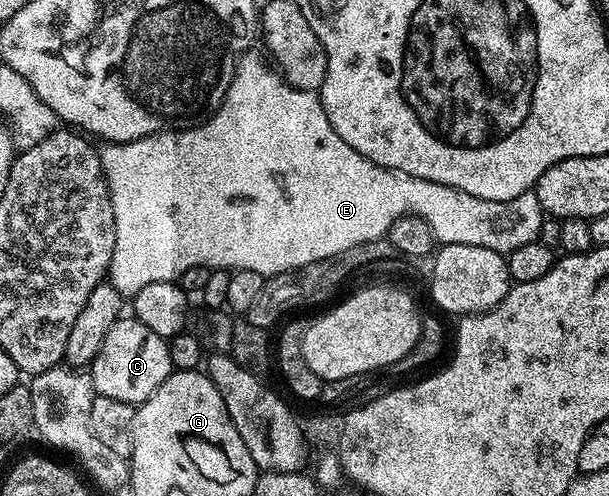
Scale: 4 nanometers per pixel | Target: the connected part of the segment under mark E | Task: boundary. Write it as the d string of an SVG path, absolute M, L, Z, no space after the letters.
M247 50L247 52L240 57L238 65L234 67L234 77L232 82L228 86L226 96L222 100L222 105L217 108L215 112L209 113L208 119L197 124L194 128L184 128L181 132L157 132L151 136L145 136L139 140L133 140L127 144L112 144L107 143L106 149L101 149L100 157L102 159L102 175L104 177L104 183L107 193L110 198L110 205L112 206L112 218L114 219L114 249L112 250L112 258L110 259L110 271L108 273L108 283L110 283L116 291L122 293L123 297L133 298L137 292L144 290L144 286L148 286L152 282L168 282L169 280L177 281L184 274L184 270L192 270L192 266L204 266L211 270L237 270L243 272L244 270L252 270L256 274L260 274L263 278L269 278L271 276L278 276L282 272L291 272L294 268L303 268L308 266L312 262L320 262L324 258L332 258L336 254L340 254L344 250L352 250L352 246L360 246L361 244L367 244L373 240L381 240L389 233L392 222L396 222L400 218L405 216L415 216L416 218L424 218L428 222L428 226L432 226L432 234L435 241L439 245L444 244L463 244L464 246L484 246L488 250L496 250L497 252L508 254L512 250L516 250L516 246L528 246L528 242L537 240L540 234L540 226L544 219L544 213L540 202L538 201L538 195L532 190L520 194L516 198L512 198L508 202L492 202L491 200L485 200L484 198L476 198L472 194L464 194L460 190L456 190L452 186L440 186L440 182L428 182L424 178L416 178L415 176L409 176L403 172L393 172L390 168L381 168L376 162L372 162L368 158L364 158L362 154L356 150L352 150L352 146L348 146L348 142L344 142L336 130L332 130L332 124L328 122L328 114L324 114L324 106L321 99L314 92L302 92L300 89L292 87L290 84L283 80L283 77L279 75L277 71L269 63L265 64L260 57L254 53L254 50Z

